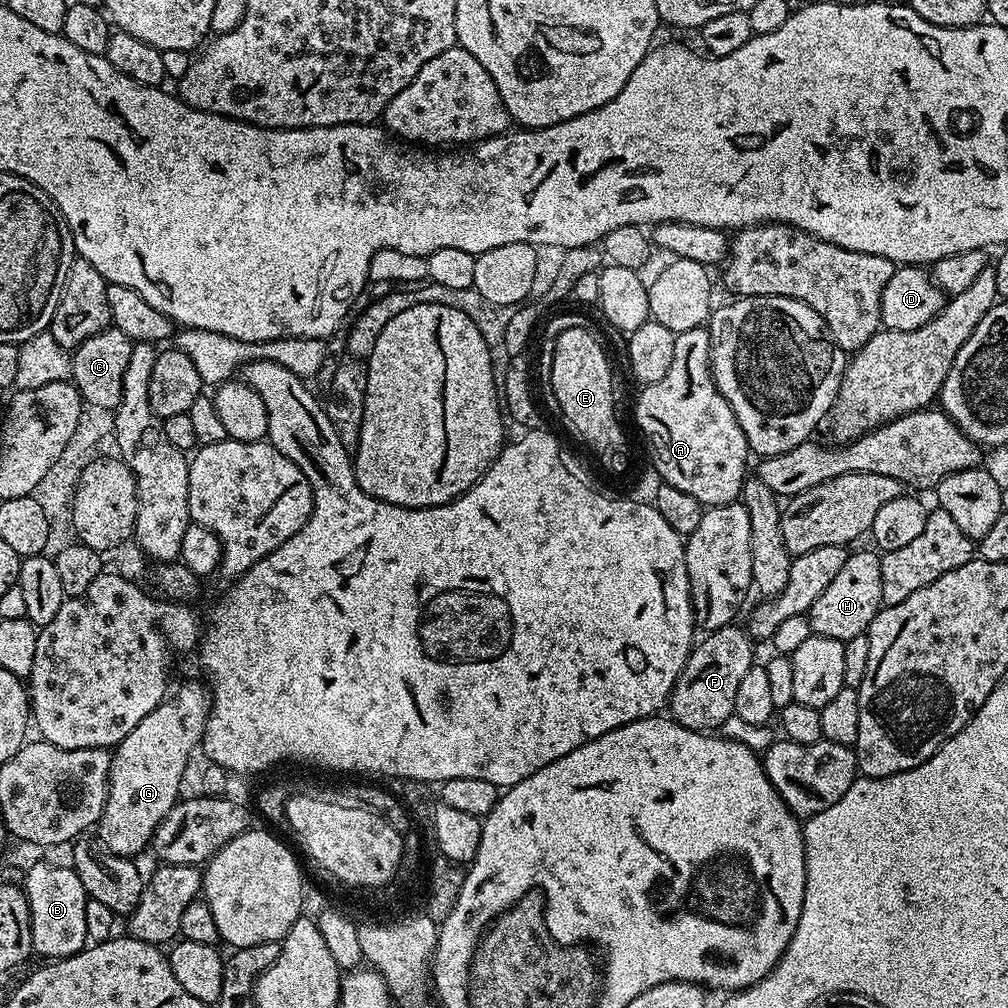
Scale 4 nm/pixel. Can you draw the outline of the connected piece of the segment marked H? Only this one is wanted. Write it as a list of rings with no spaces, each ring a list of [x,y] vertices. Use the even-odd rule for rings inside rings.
[[[853,551],[842,570],[838,570],[834,582],[830,582],[830,586],[818,594],[818,602],[814,602],[814,606],[810,606],[806,613],[815,635],[846,641],[867,633],[870,622],[882,607],[880,556],[872,552]]]

